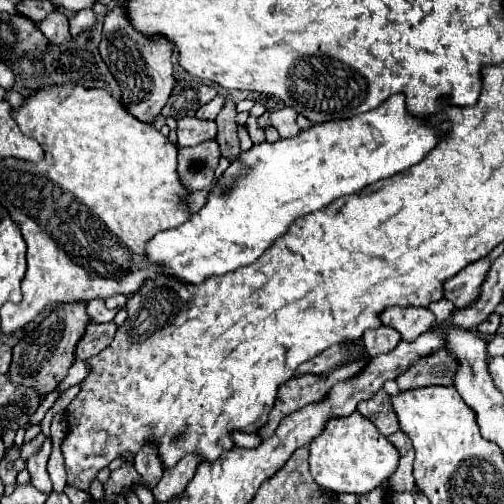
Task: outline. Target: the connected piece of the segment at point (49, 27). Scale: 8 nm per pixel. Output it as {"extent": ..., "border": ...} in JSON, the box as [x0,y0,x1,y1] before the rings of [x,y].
{"extent":[39,10,71,44],"border":[[[53,10],[53,14],[49,14],[49,18],[41,20],[39,30],[49,38],[51,44],[61,44],[61,42],[67,42],[71,38],[67,16],[59,10]]]}

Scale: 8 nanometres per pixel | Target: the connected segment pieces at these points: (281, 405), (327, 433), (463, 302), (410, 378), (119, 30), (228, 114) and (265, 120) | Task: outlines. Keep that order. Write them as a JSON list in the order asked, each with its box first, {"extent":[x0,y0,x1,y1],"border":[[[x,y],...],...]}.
[{"extent":[257,362,367,438],"border":[[[351,362],[347,366],[341,366],[337,370],[333,370],[327,378],[319,378],[315,374],[303,374],[299,378],[291,378],[289,382],[285,382],[285,386],[281,386],[281,390],[277,392],[277,402],[273,406],[273,410],[269,412],[269,422],[257,430],[257,434],[261,438],[269,438],[275,428],[279,426],[279,422],[291,414],[291,412],[297,412],[301,410],[303,406],[307,404],[313,404],[313,402],[319,402],[325,398],[325,394],[329,392],[329,388],[339,382],[339,380],[345,380],[345,378],[353,378],[355,374],[361,372],[361,368],[365,366],[367,362]]]},{"extent":[309,412,399,494],"border":[[[359,412],[325,422],[323,432],[309,444],[309,466],[313,480],[331,492],[367,494],[381,486],[399,464],[397,448]]]},{"extent":[443,258,491,310],"border":[[[487,258],[465,266],[465,270],[461,270],[443,284],[443,298],[453,302],[457,310],[471,306],[477,300],[477,294],[481,294],[481,282],[485,282],[489,266],[491,264]]]},{"extent":[397,348,457,390],"border":[[[441,348],[421,358],[421,362],[415,362],[415,366],[409,366],[407,372],[397,376],[397,384],[401,390],[425,388],[435,384],[451,386],[455,370],[457,370],[457,360],[453,360],[453,356],[449,356],[449,352]]]},{"extent":[99,6,175,124],"border":[[[117,6],[105,16],[99,54],[121,86],[123,106],[129,110],[131,116],[135,116],[141,122],[153,124],[155,116],[161,112],[161,108],[165,106],[175,86],[171,52],[173,52],[173,46],[165,42],[165,38],[161,38],[159,42],[153,42],[137,32],[125,16],[125,6]]]},{"extent":[217,102,241,162],"border":[[[227,102],[223,112],[217,116],[217,126],[219,126],[219,132],[217,132],[217,142],[221,146],[221,156],[227,158],[229,162],[233,162],[233,158],[237,158],[237,154],[241,154],[241,148],[239,148],[239,138],[237,138],[237,124],[235,124],[235,116],[237,116],[237,110],[235,110],[235,104],[233,102]]]},{"extent":[257,108,301,138],"border":[[[281,108],[281,110],[267,110],[257,118],[257,124],[265,130],[269,126],[277,128],[281,138],[289,138],[289,136],[297,136],[301,132],[299,124],[295,122],[297,112],[293,108]]]}]

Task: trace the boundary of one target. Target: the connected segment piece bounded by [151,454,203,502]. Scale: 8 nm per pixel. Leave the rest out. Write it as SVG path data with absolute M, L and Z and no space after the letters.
M187 454L173 468L167 468L163 472L161 482L157 482L157 486L151 490L155 500L157 502L165 502L165 500L171 500L173 496L177 496L179 492L183 492L185 486L189 484L189 480L193 478L195 468L197 468L197 464L201 460L203 458L197 456L197 454Z

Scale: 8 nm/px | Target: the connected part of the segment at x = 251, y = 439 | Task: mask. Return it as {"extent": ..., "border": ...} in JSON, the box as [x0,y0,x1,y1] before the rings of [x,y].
{"extent":[233,432,261,448],"border":[[[245,432],[233,434],[233,440],[235,440],[235,446],[241,446],[241,448],[253,448],[261,444],[261,438],[257,438],[257,434],[245,434]]]}

